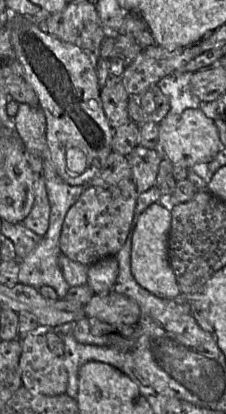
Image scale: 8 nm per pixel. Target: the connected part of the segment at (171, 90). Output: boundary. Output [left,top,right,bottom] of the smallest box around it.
[157,72,202,114]

